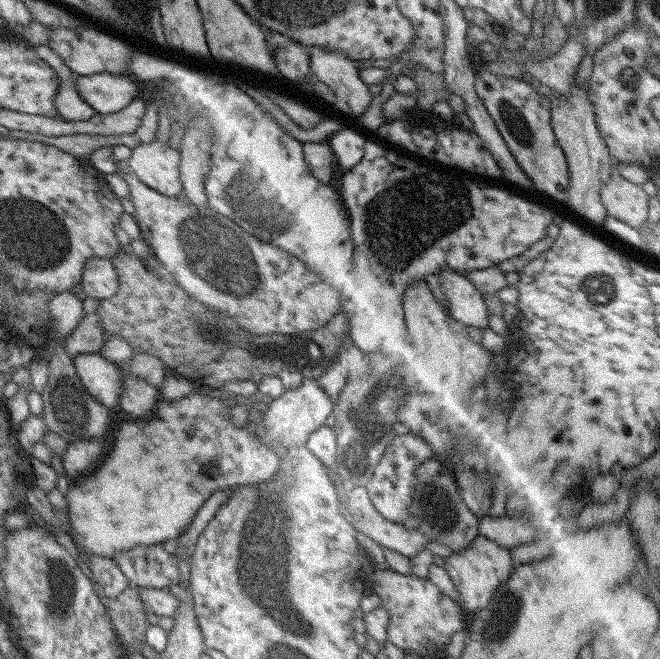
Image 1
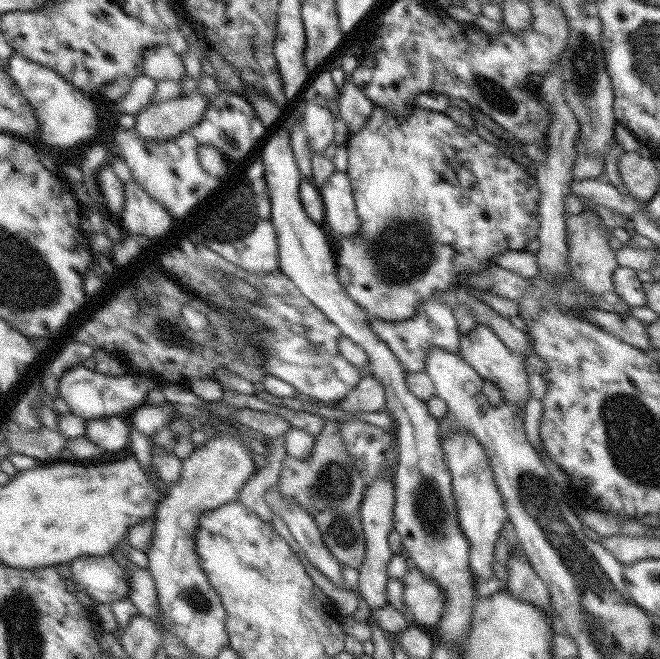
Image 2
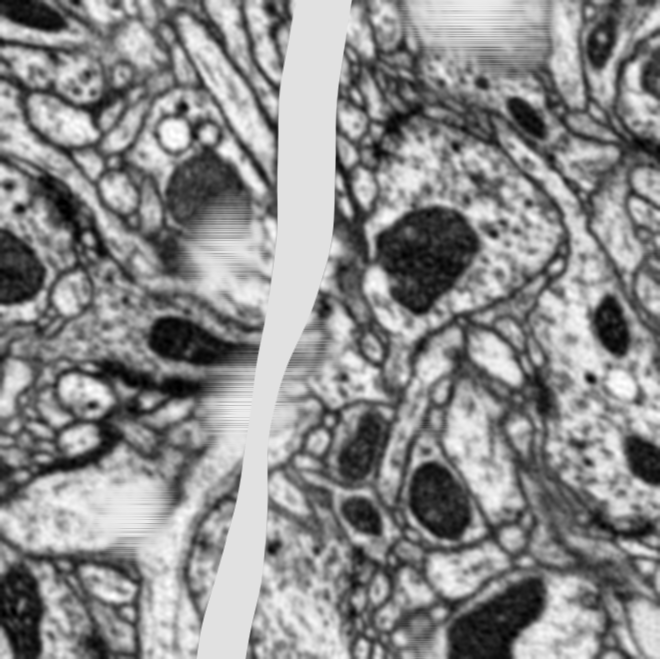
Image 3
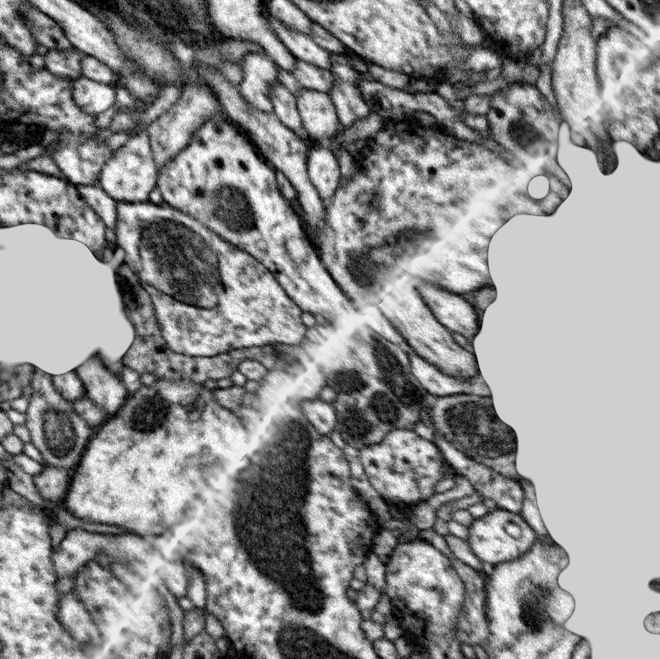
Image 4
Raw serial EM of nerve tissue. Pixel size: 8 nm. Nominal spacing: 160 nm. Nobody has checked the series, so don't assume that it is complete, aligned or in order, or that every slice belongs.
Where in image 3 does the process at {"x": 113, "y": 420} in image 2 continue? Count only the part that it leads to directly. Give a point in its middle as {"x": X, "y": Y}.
{"x": 83, "y": 438}

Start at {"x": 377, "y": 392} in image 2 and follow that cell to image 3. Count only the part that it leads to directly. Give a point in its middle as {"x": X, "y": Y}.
{"x": 435, "y": 245}

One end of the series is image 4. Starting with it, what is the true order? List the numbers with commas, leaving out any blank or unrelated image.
4, 1, 3, 2

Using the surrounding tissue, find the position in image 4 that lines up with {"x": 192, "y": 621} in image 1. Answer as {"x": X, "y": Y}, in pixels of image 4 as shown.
{"x": 193, "y": 600}

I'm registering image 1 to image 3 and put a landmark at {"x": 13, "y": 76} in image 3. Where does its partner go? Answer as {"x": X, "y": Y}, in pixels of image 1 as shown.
{"x": 44, "y": 60}

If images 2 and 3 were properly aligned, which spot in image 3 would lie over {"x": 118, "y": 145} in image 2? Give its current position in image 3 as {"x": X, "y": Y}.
{"x": 102, "y": 151}

